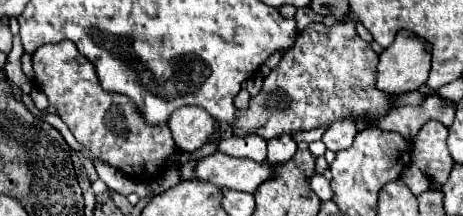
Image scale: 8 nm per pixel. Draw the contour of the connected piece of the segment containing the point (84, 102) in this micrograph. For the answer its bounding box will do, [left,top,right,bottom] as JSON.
[32,41,176,179]

